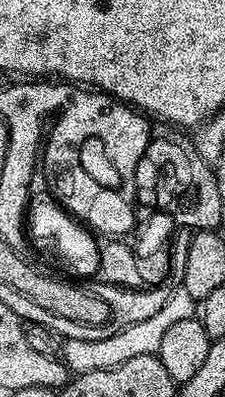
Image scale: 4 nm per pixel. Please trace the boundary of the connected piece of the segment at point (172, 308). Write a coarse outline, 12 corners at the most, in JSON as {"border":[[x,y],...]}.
{"border":[[177,288],[158,311],[106,339],[63,339],[73,374],[106,371],[156,354],[174,323],[196,317],[198,302]]}

